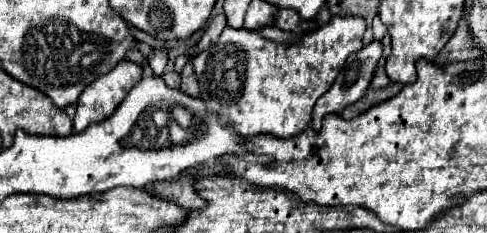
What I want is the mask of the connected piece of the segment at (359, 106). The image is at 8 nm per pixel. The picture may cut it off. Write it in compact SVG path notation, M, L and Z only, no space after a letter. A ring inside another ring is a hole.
M393 82L393 84L389 84L389 86L385 86L385 88L379 88L379 90L369 88L369 90L367 90L367 94L365 94L363 98L359 98L359 102L355 102L355 104L347 106L347 108L341 112L341 116L343 116L345 120L355 118L355 116L359 116L359 114L367 112L371 106L375 106L375 104L379 104L379 102L385 102L385 100L393 98L401 88L403 88L403 86L401 86L401 84L395 84L395 82Z

